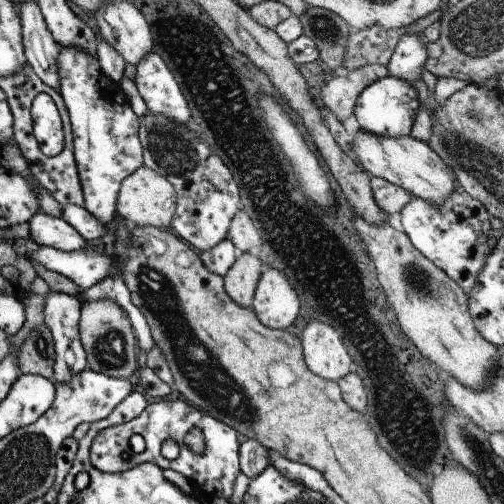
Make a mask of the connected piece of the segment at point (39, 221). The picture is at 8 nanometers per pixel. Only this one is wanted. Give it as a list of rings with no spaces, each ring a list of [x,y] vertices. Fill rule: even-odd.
[[[39,211],[29,221],[30,238],[39,246],[62,251],[86,250],[87,241],[64,220]]]

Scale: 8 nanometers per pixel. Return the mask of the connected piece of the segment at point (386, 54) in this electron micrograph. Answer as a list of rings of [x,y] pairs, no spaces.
[[[372,27],[348,34],[348,48],[344,52],[343,72],[370,64],[387,66],[400,42],[400,31]]]

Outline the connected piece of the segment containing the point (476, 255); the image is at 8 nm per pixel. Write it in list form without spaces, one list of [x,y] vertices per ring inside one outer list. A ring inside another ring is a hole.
[[[457,190],[448,194],[443,204],[430,204],[418,196],[412,196],[400,210],[404,233],[410,238],[414,248],[446,272],[448,278],[454,280],[466,295],[474,289],[478,272],[480,268],[484,268],[484,260],[492,252],[488,244],[490,217],[484,204],[466,192],[460,193]]]

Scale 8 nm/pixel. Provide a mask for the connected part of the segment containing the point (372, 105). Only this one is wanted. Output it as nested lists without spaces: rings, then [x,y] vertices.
[[[387,75],[382,80],[376,80],[374,84],[370,84],[360,94],[353,114],[360,123],[361,130],[376,136],[398,137],[410,135],[419,108],[417,90],[410,84],[406,84],[404,80]]]

